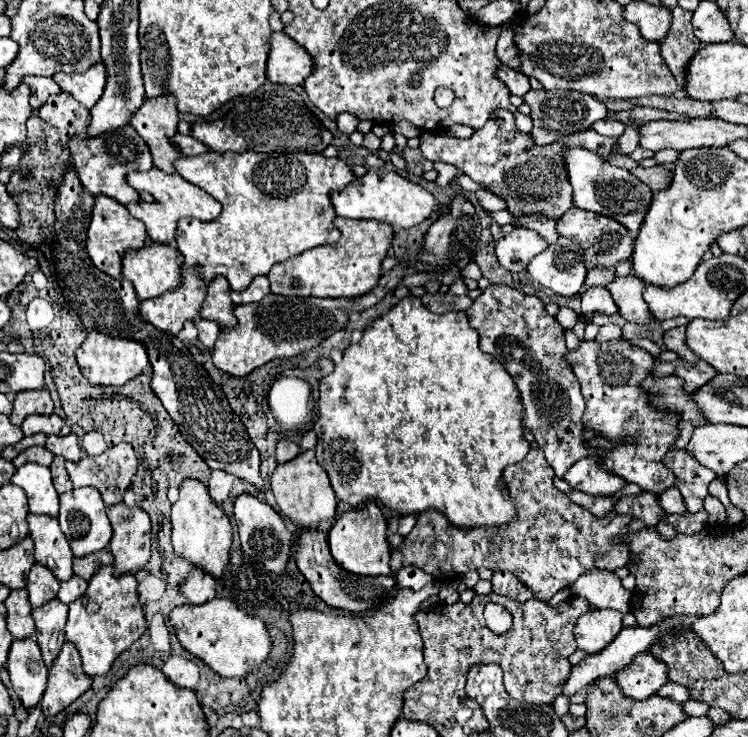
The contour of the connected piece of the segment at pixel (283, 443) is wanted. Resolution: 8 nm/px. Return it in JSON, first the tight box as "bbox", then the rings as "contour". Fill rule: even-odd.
{"bbox":[276,440,302,464],"contour":[[[280,440],[278,444],[276,444],[276,460],[278,460],[278,464],[284,464],[284,462],[290,462],[294,456],[298,456],[302,450],[300,450],[300,446],[296,444],[296,442],[292,442],[292,440]]]}

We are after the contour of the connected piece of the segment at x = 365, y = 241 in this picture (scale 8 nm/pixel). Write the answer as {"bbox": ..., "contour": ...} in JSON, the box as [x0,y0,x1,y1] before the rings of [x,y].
{"bbox":[268,218,392,298],"contour":[[[336,218],[336,228],[340,230],[340,238],[336,244],[318,246],[306,250],[290,260],[276,264],[268,272],[270,292],[282,296],[318,296],[318,298],[356,298],[370,292],[380,278],[380,262],[386,256],[386,250],[392,242],[390,224],[376,220],[352,220],[352,218]]]}

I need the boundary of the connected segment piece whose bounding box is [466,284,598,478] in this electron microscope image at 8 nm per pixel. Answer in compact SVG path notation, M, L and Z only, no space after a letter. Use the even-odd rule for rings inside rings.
M490 284L466 310L466 316L470 318L470 326L480 332L480 350L500 360L514 378L524 404L524 428L530 428L534 434L556 476L562 478L576 460L596 454L598 450L588 448L582 436L584 396L572 366L564 360L568 348L562 326L544 310L544 302L538 296L524 296L516 288Z

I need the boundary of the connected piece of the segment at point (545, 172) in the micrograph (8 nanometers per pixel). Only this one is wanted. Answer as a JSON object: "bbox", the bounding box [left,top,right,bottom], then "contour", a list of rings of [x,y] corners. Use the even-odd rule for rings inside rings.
{"bbox":[420,110,614,218],"contour":[[[496,110],[490,122],[476,130],[470,138],[448,138],[444,134],[422,132],[420,150],[422,154],[436,162],[454,164],[458,170],[468,174],[474,182],[486,184],[490,192],[502,196],[508,202],[508,210],[514,216],[522,214],[546,214],[560,218],[568,208],[572,208],[572,186],[564,174],[564,164],[560,160],[560,150],[566,146],[582,146],[596,152],[600,158],[608,160],[614,154],[614,138],[600,136],[592,128],[564,136],[560,142],[550,146],[536,146],[528,134],[518,134],[514,128],[514,118],[508,110]]]}

